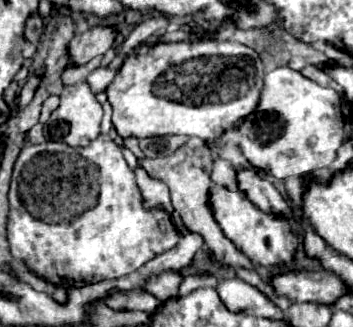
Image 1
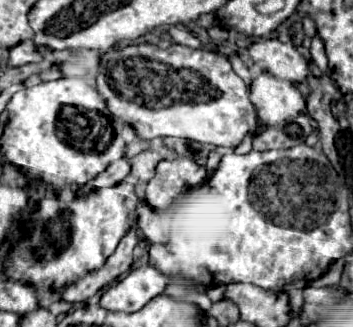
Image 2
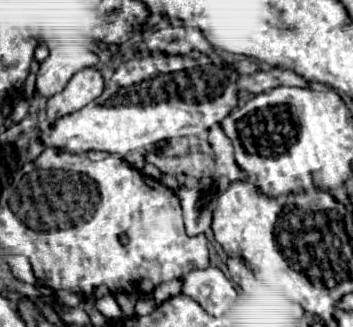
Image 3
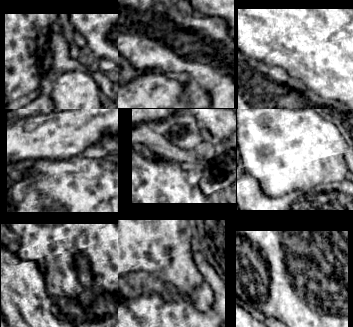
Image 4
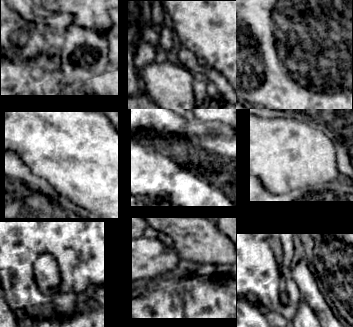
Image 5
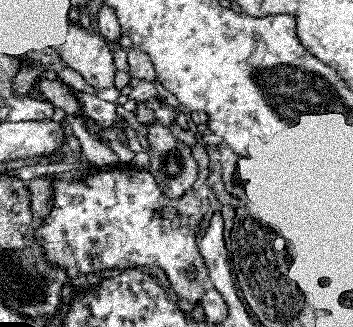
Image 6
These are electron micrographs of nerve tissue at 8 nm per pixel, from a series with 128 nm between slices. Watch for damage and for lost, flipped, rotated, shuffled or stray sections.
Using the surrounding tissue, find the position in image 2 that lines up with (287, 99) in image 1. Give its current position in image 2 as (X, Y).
(65, 99)

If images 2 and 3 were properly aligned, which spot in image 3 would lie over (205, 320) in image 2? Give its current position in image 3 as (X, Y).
(147, 320)

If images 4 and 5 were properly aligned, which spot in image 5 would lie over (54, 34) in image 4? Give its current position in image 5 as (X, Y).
(151, 35)

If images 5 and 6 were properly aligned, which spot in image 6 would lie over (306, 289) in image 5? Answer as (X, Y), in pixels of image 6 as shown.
(217, 269)

